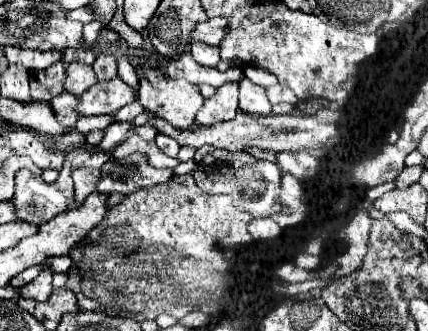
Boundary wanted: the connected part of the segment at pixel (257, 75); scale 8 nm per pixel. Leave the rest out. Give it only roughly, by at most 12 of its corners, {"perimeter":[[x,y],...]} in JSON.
{"perimeter":[[245,67],[245,77],[257,85],[277,83],[275,75],[259,67]]}

